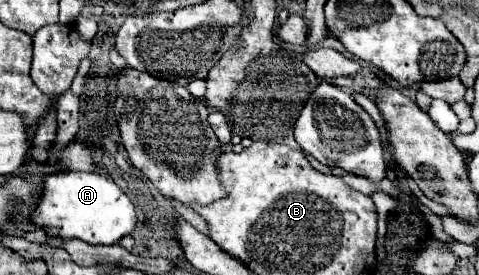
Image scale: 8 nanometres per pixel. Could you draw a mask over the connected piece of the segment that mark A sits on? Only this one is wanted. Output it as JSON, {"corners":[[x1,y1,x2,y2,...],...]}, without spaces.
{"corners":[[63,172,51,174,43,180,43,194,29,214,29,220,45,230,47,236,61,240,83,240,87,244,117,244,125,234,137,226,137,212,127,194,113,182,113,178,95,172]]}

